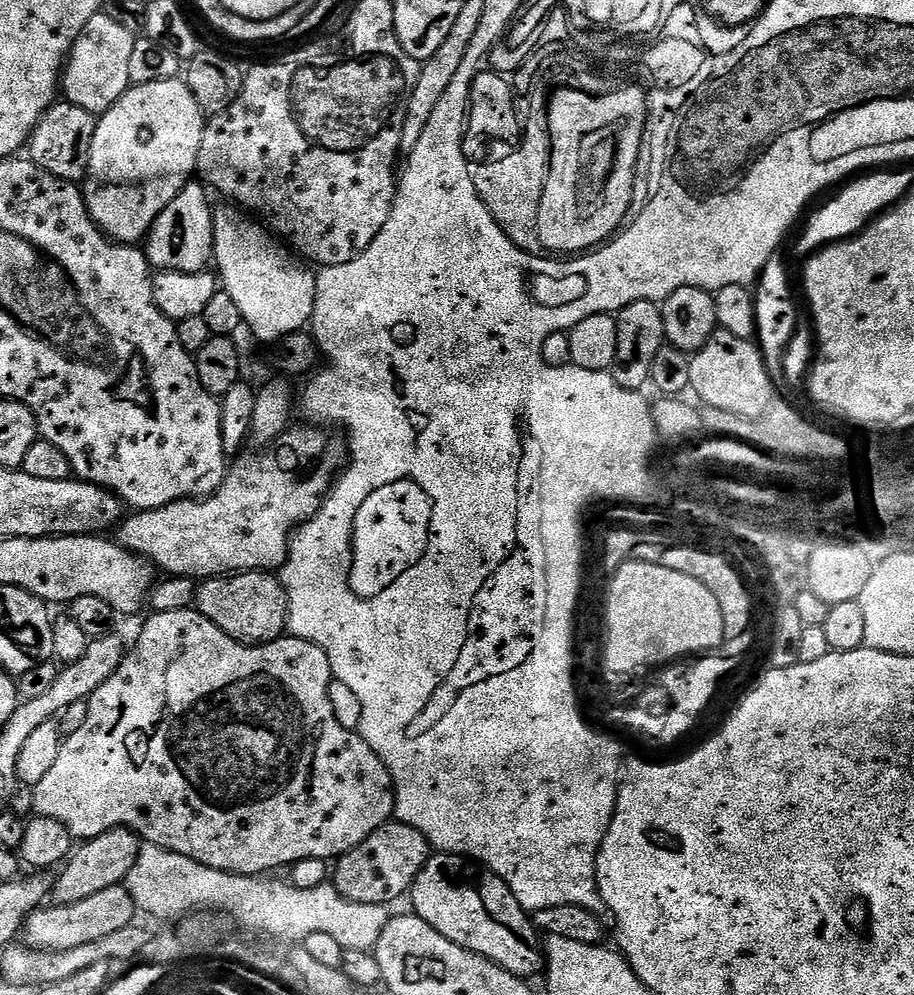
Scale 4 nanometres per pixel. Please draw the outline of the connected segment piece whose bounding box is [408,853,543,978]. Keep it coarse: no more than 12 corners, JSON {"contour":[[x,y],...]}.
{"contour":[[451,853],[409,888],[413,913],[521,978],[540,936],[504,880]]}

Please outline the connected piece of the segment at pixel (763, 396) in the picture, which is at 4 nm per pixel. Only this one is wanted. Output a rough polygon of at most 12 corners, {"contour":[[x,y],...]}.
{"contour":[[717,330],[690,359],[701,405],[756,422],[772,380],[752,340]]}

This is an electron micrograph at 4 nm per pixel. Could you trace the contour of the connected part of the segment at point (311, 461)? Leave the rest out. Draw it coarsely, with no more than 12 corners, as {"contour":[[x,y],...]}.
{"contour":[[289,427],[210,496],[133,511],[118,543],[168,576],[276,570],[346,460]]}

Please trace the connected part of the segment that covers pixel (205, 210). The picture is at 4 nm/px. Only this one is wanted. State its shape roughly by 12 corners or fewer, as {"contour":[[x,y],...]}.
{"contour":[[189,182],[142,248],[153,269],[213,263],[214,208]]}

